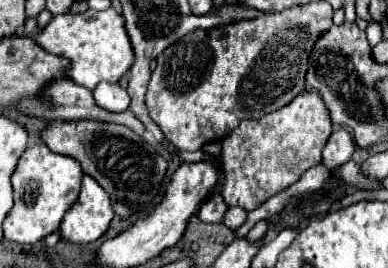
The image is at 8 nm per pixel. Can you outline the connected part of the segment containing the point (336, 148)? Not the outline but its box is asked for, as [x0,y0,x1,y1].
[323,127,355,169]

